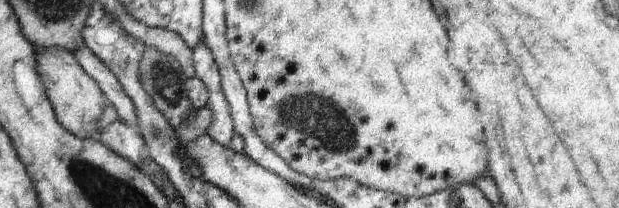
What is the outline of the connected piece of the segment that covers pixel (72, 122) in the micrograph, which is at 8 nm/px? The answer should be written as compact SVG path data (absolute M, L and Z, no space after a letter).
M53 48L53 50L39 50L39 72L45 80L45 86L49 90L49 100L53 102L53 108L57 110L57 118L65 128L69 128L73 134L85 140L99 140L99 118L103 110L111 104L109 96L105 94L103 86L81 66L77 56L69 50Z

